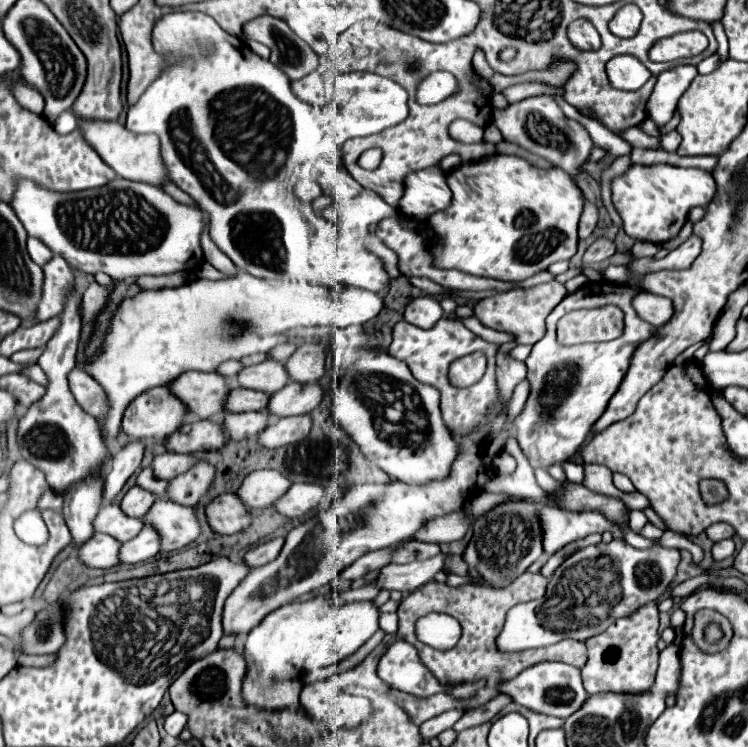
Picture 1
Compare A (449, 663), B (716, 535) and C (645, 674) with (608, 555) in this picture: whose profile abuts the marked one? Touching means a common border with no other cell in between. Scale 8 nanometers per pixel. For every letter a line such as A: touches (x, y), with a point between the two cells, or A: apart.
A: touches (529, 648)
B: apart
C: touches (619, 618)

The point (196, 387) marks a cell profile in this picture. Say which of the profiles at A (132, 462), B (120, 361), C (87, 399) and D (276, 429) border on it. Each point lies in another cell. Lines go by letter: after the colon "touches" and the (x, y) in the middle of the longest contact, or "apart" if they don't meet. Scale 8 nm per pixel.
A: apart
B: touches (192, 370)
C: apart
D: apart

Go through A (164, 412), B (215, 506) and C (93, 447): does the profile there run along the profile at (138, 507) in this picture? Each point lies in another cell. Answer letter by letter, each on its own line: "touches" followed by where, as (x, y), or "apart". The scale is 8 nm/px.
A: apart
B: apart
C: apart

